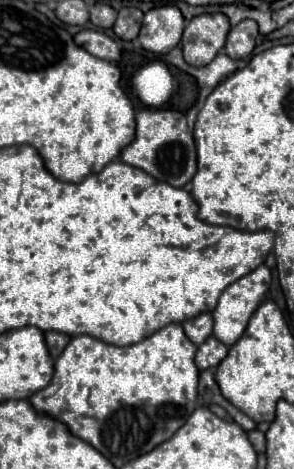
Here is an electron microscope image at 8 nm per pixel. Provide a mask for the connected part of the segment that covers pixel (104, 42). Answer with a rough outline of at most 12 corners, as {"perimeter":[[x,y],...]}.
{"perimeter":[[83,29],[75,45],[105,61],[121,55],[117,43],[101,31]]}

